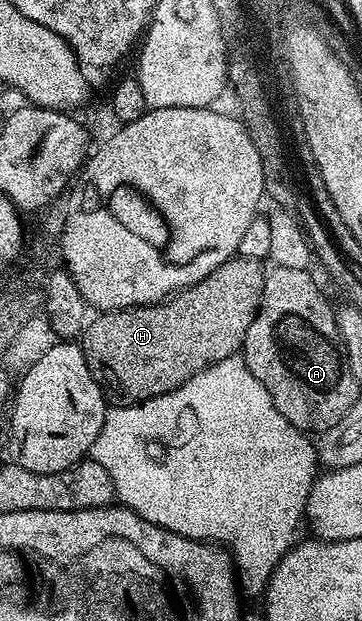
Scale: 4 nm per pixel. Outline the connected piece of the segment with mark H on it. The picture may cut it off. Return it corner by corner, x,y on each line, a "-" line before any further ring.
234,255
225,261
217,270
211,271
203,279
185,289
178,289
172,296
168,296
164,301
155,302
153,304
135,306
121,310
111,310
109,312
98,312
97,318
90,320
85,328
79,334
79,344
83,355
87,359
87,367
91,371
91,375
95,379
95,383
99,383
101,393
104,395
106,402
110,406
120,407
122,405
139,405
142,401
158,397
164,393
170,393
178,389
184,381
191,379
199,371
207,368
208,365
222,361
227,357
232,357
245,344
245,336
247,335
247,327
251,327
251,323
257,314
257,306
261,303
261,292
265,286
266,270
261,269
262,262
255,258

